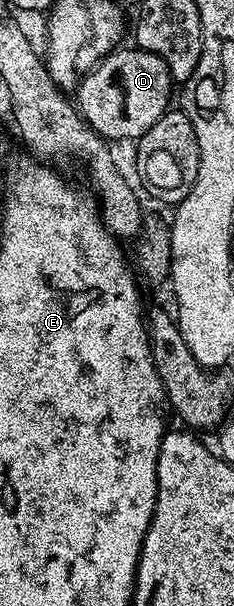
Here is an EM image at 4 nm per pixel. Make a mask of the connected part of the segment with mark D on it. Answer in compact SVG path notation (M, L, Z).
M134 45L125 47L100 59L80 78L79 86L73 92L79 114L97 134L108 141L137 141L149 128L157 125L159 118L172 106L173 80L165 61Z

